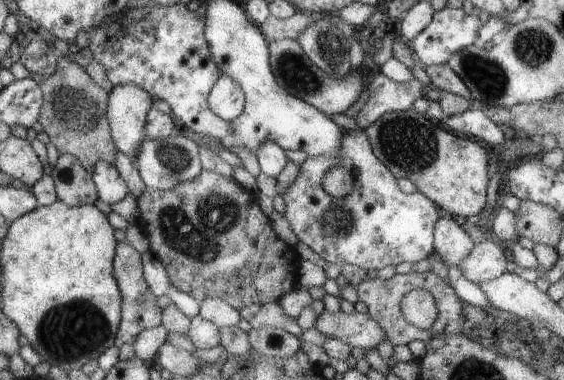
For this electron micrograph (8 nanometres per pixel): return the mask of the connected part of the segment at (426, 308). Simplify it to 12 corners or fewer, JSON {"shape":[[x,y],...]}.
{"shape":[[424,289],[406,292],[400,311],[422,331],[437,317],[432,295]]}

